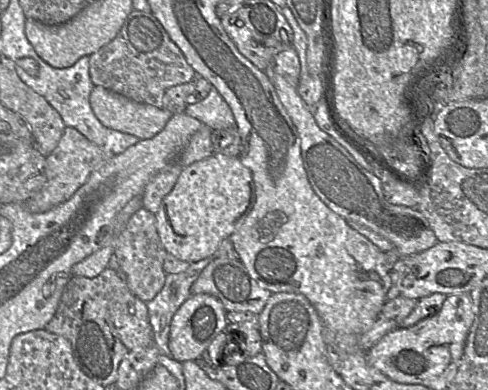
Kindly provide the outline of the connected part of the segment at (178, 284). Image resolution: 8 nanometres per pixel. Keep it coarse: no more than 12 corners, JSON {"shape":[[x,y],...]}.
{"shape":[[214,257],[167,274],[147,302],[153,345],[170,356],[171,321]]}

